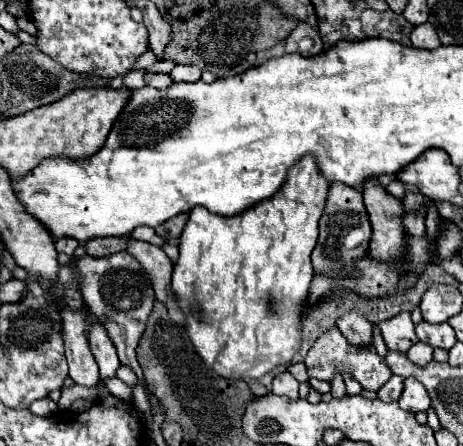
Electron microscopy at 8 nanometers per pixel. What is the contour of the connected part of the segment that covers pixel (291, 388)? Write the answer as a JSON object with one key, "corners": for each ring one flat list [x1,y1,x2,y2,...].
{"corners":[[282,372,272,382,272,394,288,396,288,398,296,400,298,398,298,386,300,386,300,382,290,372]]}

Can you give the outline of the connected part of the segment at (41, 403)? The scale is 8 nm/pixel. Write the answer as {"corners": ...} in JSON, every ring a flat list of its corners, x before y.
{"corners":[[44,398,44,400,36,400,30,404,30,410,38,416,52,416,56,410,58,410,58,404,52,402,50,398]]}

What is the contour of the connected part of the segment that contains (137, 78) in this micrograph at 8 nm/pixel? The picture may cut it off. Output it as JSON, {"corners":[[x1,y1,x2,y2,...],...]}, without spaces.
{"corners":[[144,69,131,71,129,74,127,74,124,77,124,85,131,90,144,87,145,86,145,82,144,82,145,73,146,72]]}

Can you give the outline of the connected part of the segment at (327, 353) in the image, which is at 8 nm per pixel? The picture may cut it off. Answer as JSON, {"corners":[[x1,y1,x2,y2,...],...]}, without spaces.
{"corners":[[336,326,330,328,326,334,322,334,316,340,316,344,306,354,304,364,306,364,306,370,308,370,310,378,318,378,318,380,330,382,334,374,352,374,362,384,364,390,374,390,374,392,378,392,382,388,382,384,388,382,390,376,392,376,386,360,376,352,376,348,372,344,356,350,354,344,346,342,344,334]]}

